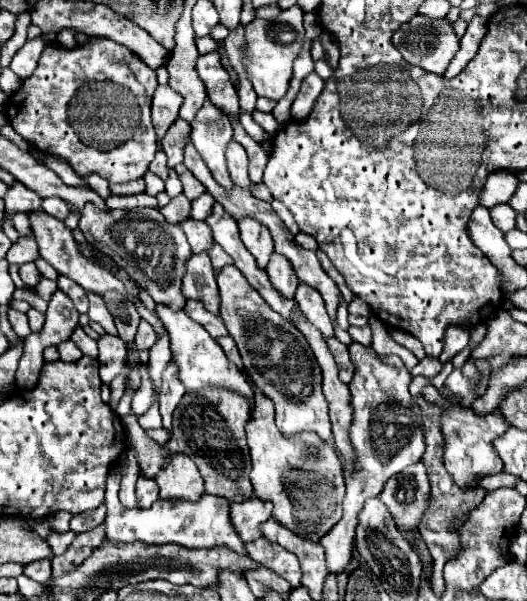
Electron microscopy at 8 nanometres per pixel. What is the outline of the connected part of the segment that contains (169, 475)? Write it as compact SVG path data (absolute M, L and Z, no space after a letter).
M174 456L154 478L160 486L162 500L196 502L204 494L204 480L198 466L188 456Z

